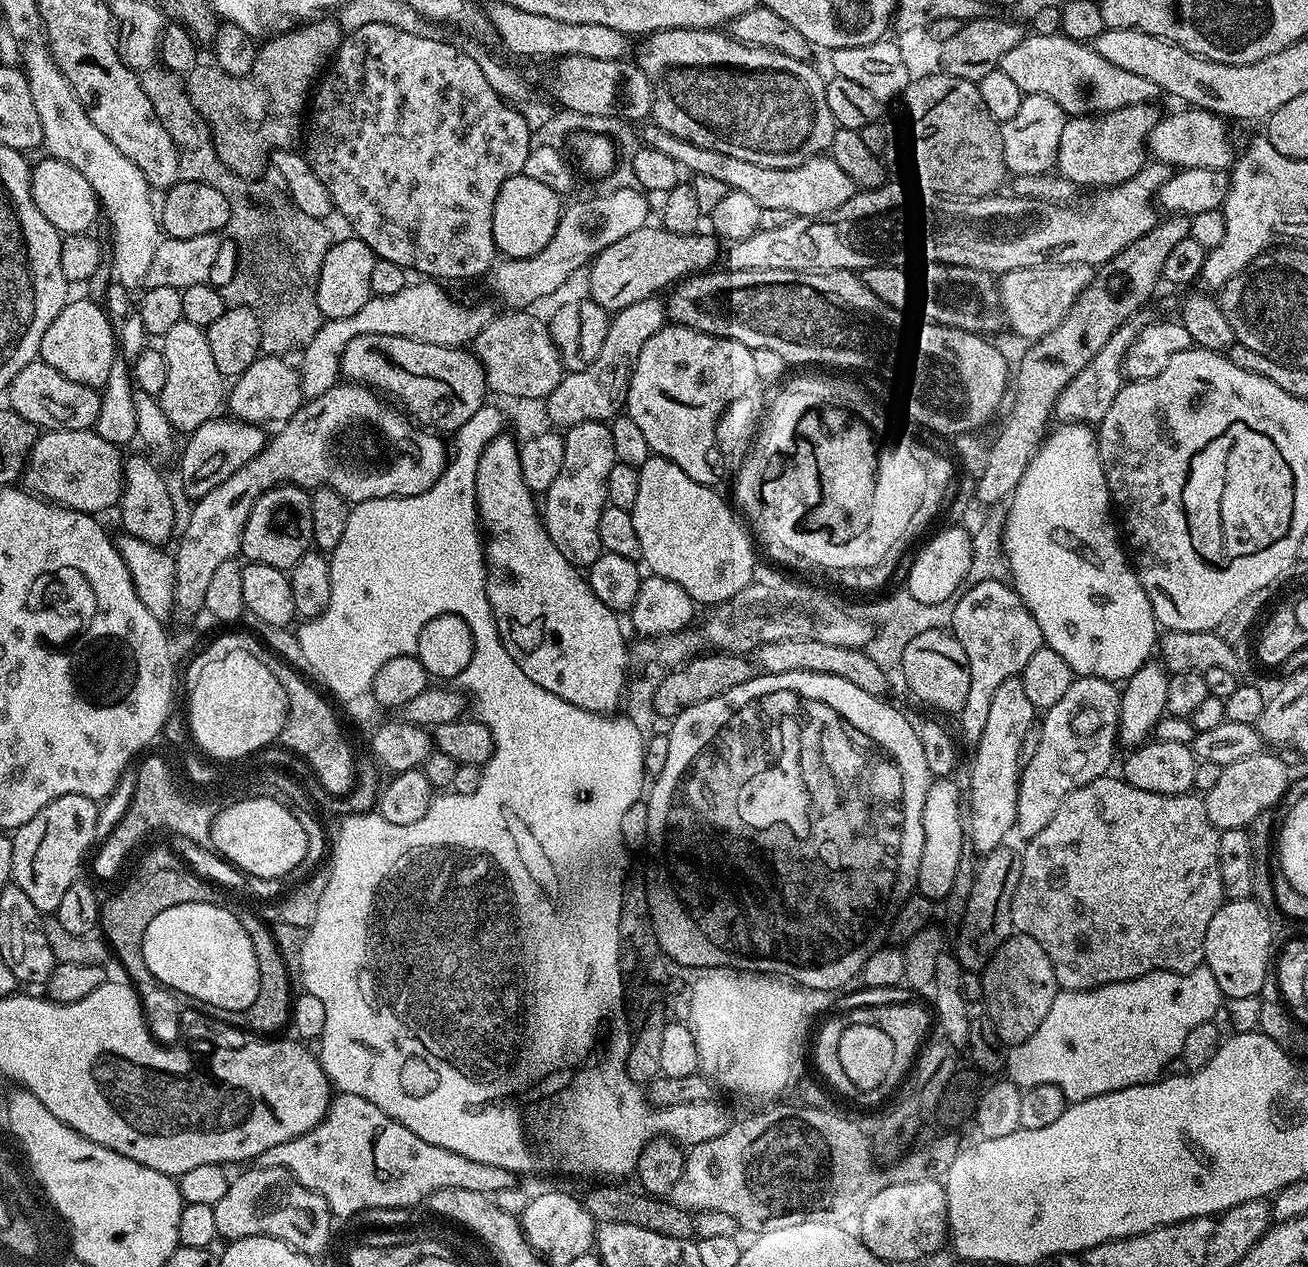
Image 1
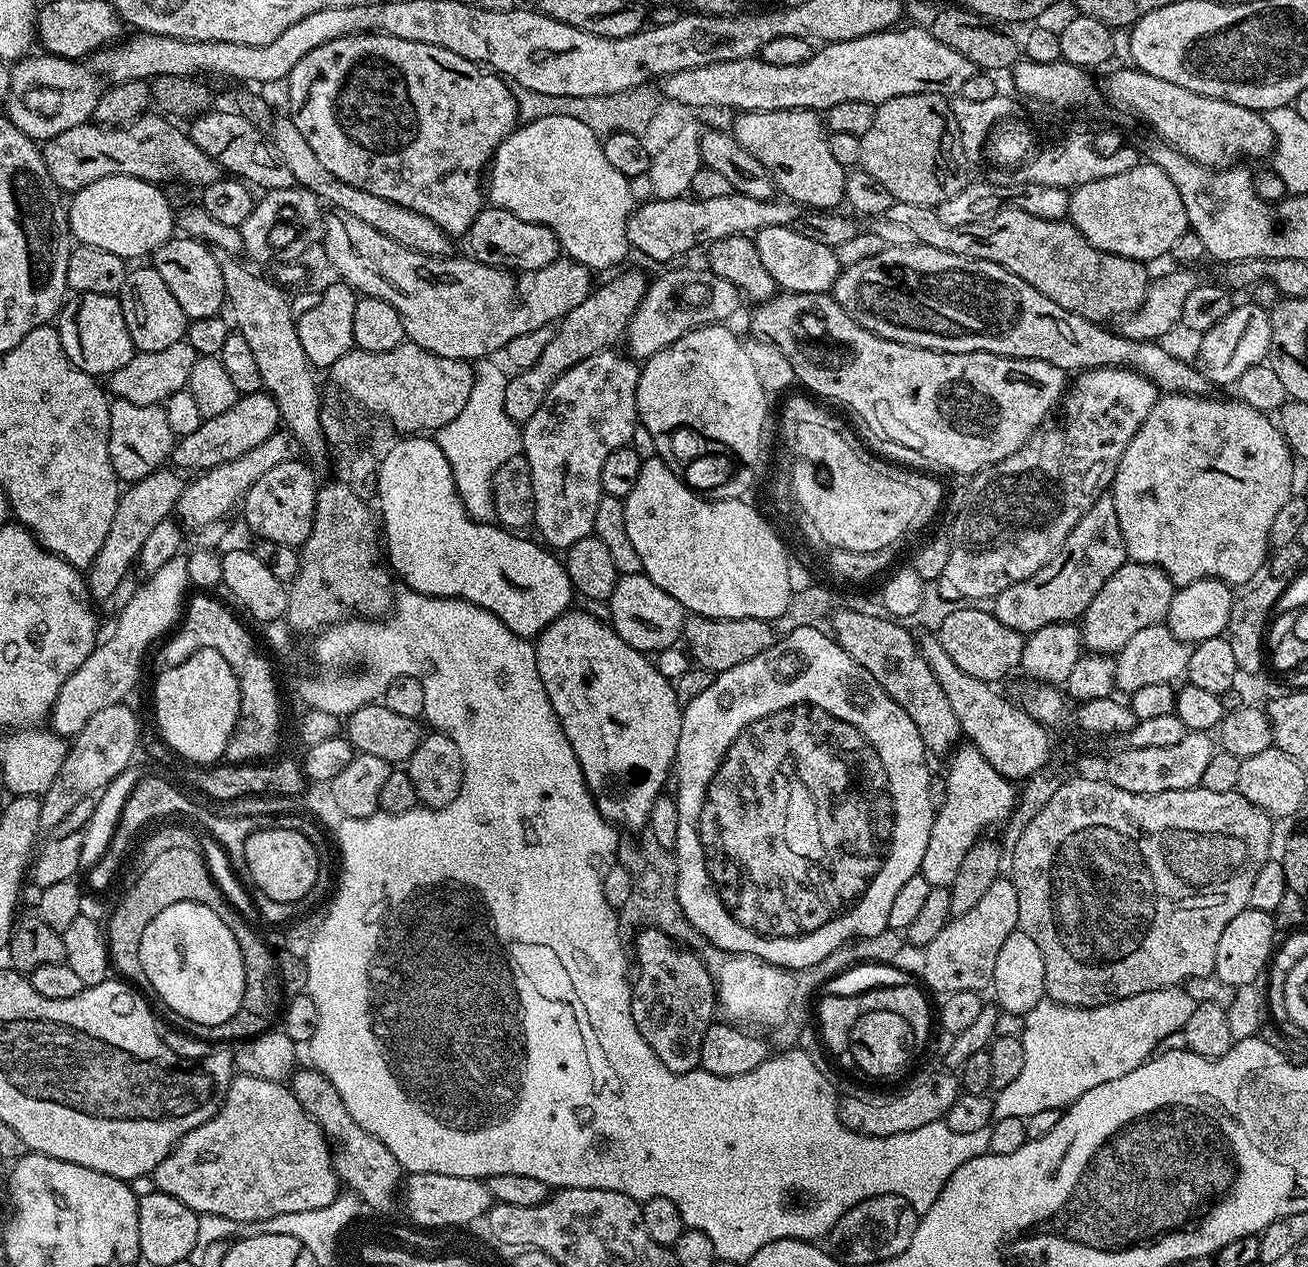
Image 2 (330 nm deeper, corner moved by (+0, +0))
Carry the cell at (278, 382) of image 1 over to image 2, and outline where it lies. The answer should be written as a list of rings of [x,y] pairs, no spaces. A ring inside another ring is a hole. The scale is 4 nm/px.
[[[161,466],[146,478],[129,483],[121,491],[118,506],[114,506],[114,518],[110,521],[106,542],[102,542],[102,550],[98,550],[92,567],[86,572],[88,590],[93,601],[105,602],[109,598],[118,588],[118,582],[133,571],[132,568],[140,559],[142,545],[145,544],[146,537],[153,532],[154,526],[173,515],[186,483],[185,477],[179,475],[183,476],[171,467]]]

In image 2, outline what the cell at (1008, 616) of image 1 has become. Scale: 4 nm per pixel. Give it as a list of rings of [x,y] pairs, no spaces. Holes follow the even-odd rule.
[[[1111,495],[1100,496],[1090,510],[1070,530],[1066,542],[1051,556],[1030,578],[1022,582],[1014,582],[1006,590],[1002,590],[990,604],[993,616],[1002,622],[1002,626],[1010,626],[1010,630],[1018,630],[1025,634],[1034,630],[1042,630],[1047,624],[1066,624],[1076,622],[1083,617],[1084,611],[1094,602],[1094,594],[1102,590],[1102,586],[1128,560],[1128,551],[1122,538],[1122,526],[1118,526],[1118,514],[1114,510]]]

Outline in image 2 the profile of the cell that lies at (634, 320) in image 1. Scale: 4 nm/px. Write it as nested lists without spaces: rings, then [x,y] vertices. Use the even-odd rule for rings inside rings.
[[[672,268],[649,283],[638,310],[630,318],[626,341],[629,357],[643,362],[666,346],[678,342],[685,332],[708,324],[724,324],[742,305],[740,291],[726,278],[696,268]]]

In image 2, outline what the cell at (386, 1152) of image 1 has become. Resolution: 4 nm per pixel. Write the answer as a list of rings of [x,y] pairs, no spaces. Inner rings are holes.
[[[233,1075],[222,1106],[202,1126],[183,1136],[172,1152],[151,1172],[157,1192],[178,1198],[201,1216],[222,1214],[240,1224],[278,1218],[278,1214],[298,1214],[298,1210],[319,1210],[330,1205],[342,1192],[334,1167],[334,1152],[318,1122],[294,1098],[287,1083],[266,1078]]]

